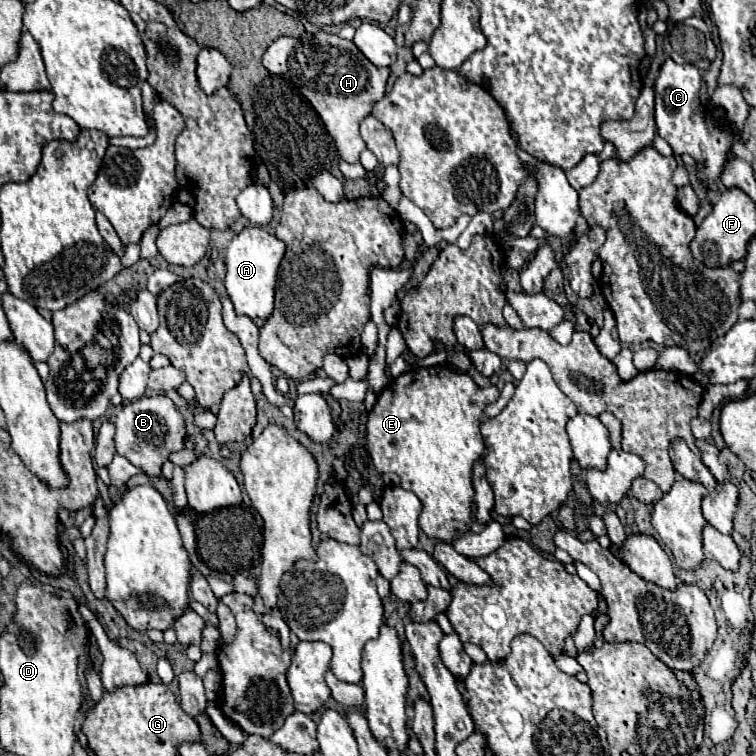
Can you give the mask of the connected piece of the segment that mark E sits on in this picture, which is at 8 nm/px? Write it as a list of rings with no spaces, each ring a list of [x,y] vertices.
[[[430,367],[412,369],[400,375],[392,385],[384,387],[378,395],[376,407],[368,415],[366,439],[372,463],[378,473],[396,473],[400,477],[400,487],[412,491],[424,505],[420,515],[420,529],[440,541],[456,541],[468,531],[474,515],[474,487],[472,487],[472,467],[474,461],[484,453],[484,437],[480,433],[480,423],[484,419],[484,407],[498,399],[498,387],[480,389],[470,375],[458,373],[452,367]]]

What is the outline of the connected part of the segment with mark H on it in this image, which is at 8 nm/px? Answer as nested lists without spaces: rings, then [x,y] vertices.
[[[318,33],[312,39],[276,39],[264,53],[264,67],[270,73],[288,77],[300,89],[300,93],[312,103],[324,121],[326,131],[336,143],[338,157],[346,163],[358,163],[360,153],[366,149],[358,127],[362,123],[362,117],[370,115],[374,103],[384,97],[390,67],[380,69],[376,65],[370,65],[370,61],[362,57],[360,49],[352,41],[330,33]]]

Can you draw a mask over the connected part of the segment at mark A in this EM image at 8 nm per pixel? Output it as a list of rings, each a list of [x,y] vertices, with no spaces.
[[[244,227],[226,249],[226,289],[236,307],[236,313],[250,319],[268,319],[274,309],[274,289],[280,261],[286,253],[286,243],[262,227]]]

